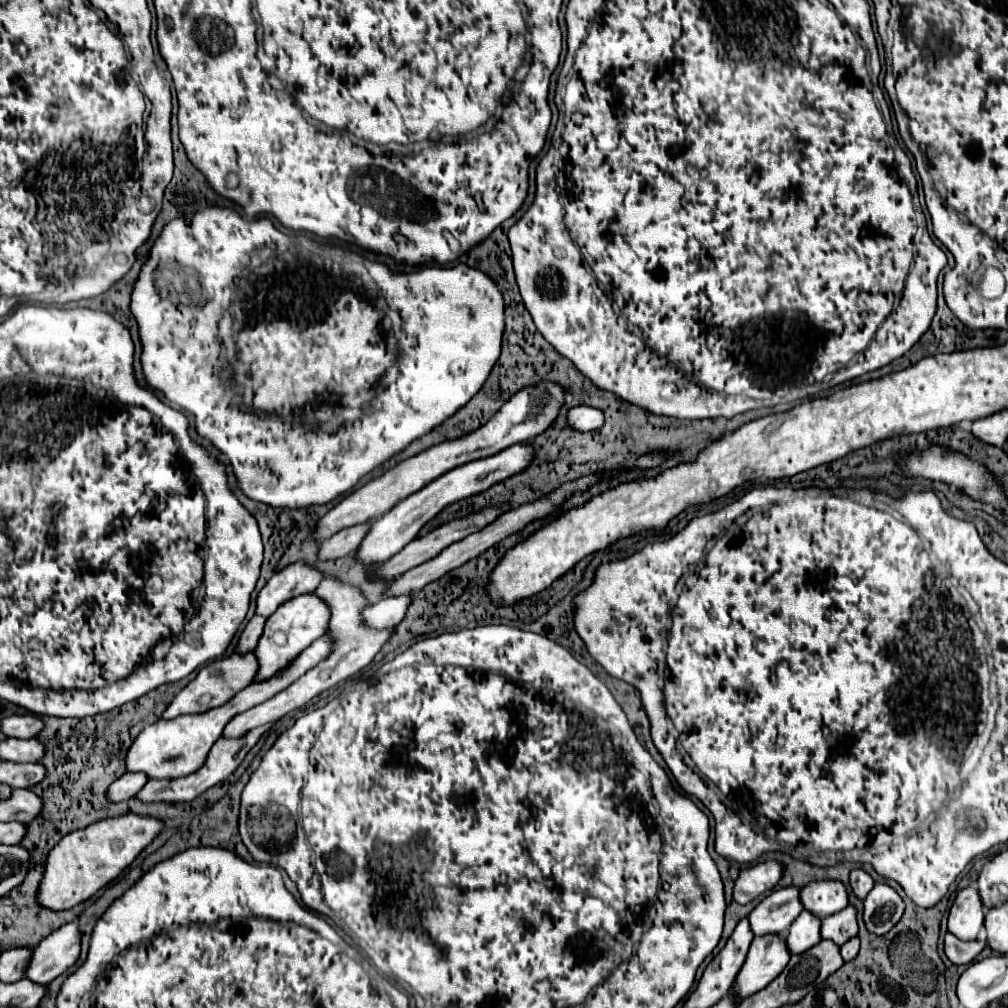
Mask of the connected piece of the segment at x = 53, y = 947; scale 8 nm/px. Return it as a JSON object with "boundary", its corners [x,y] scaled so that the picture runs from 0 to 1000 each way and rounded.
{"boundary":[[[66,916],[47,928],[37,939],[27,959],[27,969],[35,975],[47,977],[76,955],[80,947],[78,916]]]}

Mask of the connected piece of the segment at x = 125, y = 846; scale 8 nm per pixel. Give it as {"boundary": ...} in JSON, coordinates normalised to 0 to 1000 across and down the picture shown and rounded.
{"boundary":[[[124,807],[120,811],[108,811],[64,828],[47,850],[45,870],[37,888],[41,898],[47,898],[47,902],[53,904],[61,904],[90,892],[98,882],[116,872],[162,822],[164,816],[156,811]]]}

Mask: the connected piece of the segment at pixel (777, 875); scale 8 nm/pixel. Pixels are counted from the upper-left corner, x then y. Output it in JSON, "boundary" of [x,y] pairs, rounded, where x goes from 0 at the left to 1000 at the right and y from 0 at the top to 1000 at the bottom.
{"boundary":[[[763,852],[763,854],[751,856],[743,862],[737,862],[733,872],[729,874],[727,892],[731,896],[739,898],[739,896],[747,894],[751,888],[765,884],[777,870],[777,864],[779,864],[779,860],[769,852]]]}

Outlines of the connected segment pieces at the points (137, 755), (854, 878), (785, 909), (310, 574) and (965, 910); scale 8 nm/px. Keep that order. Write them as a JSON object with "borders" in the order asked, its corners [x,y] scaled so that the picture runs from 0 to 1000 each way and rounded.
{"borders":[[[[322,628],[320,632],[316,632],[314,636],[311,636],[283,666],[277,666],[273,672],[257,676],[247,680],[247,684],[241,684],[239,688],[235,688],[229,695],[225,695],[223,699],[215,701],[215,703],[207,703],[205,707],[195,707],[195,709],[180,709],[174,713],[158,713],[156,717],[144,721],[138,731],[134,733],[134,737],[130,739],[128,747],[126,747],[126,765],[142,765],[150,771],[184,771],[188,767],[193,767],[201,757],[203,751],[211,739],[211,735],[215,735],[215,731],[221,727],[223,719],[237,707],[269,693],[271,689],[275,689],[277,686],[281,686],[283,682],[287,682],[291,676],[295,676],[299,670],[303,670],[307,664],[311,664],[314,658],[318,658],[322,652],[326,652],[326,648],[330,646],[330,632],[326,628]]],[[[846,862],[844,864],[844,882],[852,892],[856,892],[866,882],[866,878],[868,878],[868,874],[858,862]]],[[[783,878],[777,882],[765,884],[743,906],[743,916],[745,916],[749,930],[761,928],[761,926],[779,928],[795,904],[797,904],[795,880]]],[[[293,557],[283,564],[279,564],[277,568],[273,568],[265,576],[265,580],[257,586],[253,608],[267,612],[273,608],[275,600],[285,596],[285,592],[313,586],[318,576],[320,576],[320,568],[314,563],[309,563],[301,557]]],[[[957,880],[949,886],[947,896],[941,904],[941,926],[953,930],[955,934],[969,932],[969,926],[975,918],[975,896],[971,884],[965,880]]]]}

